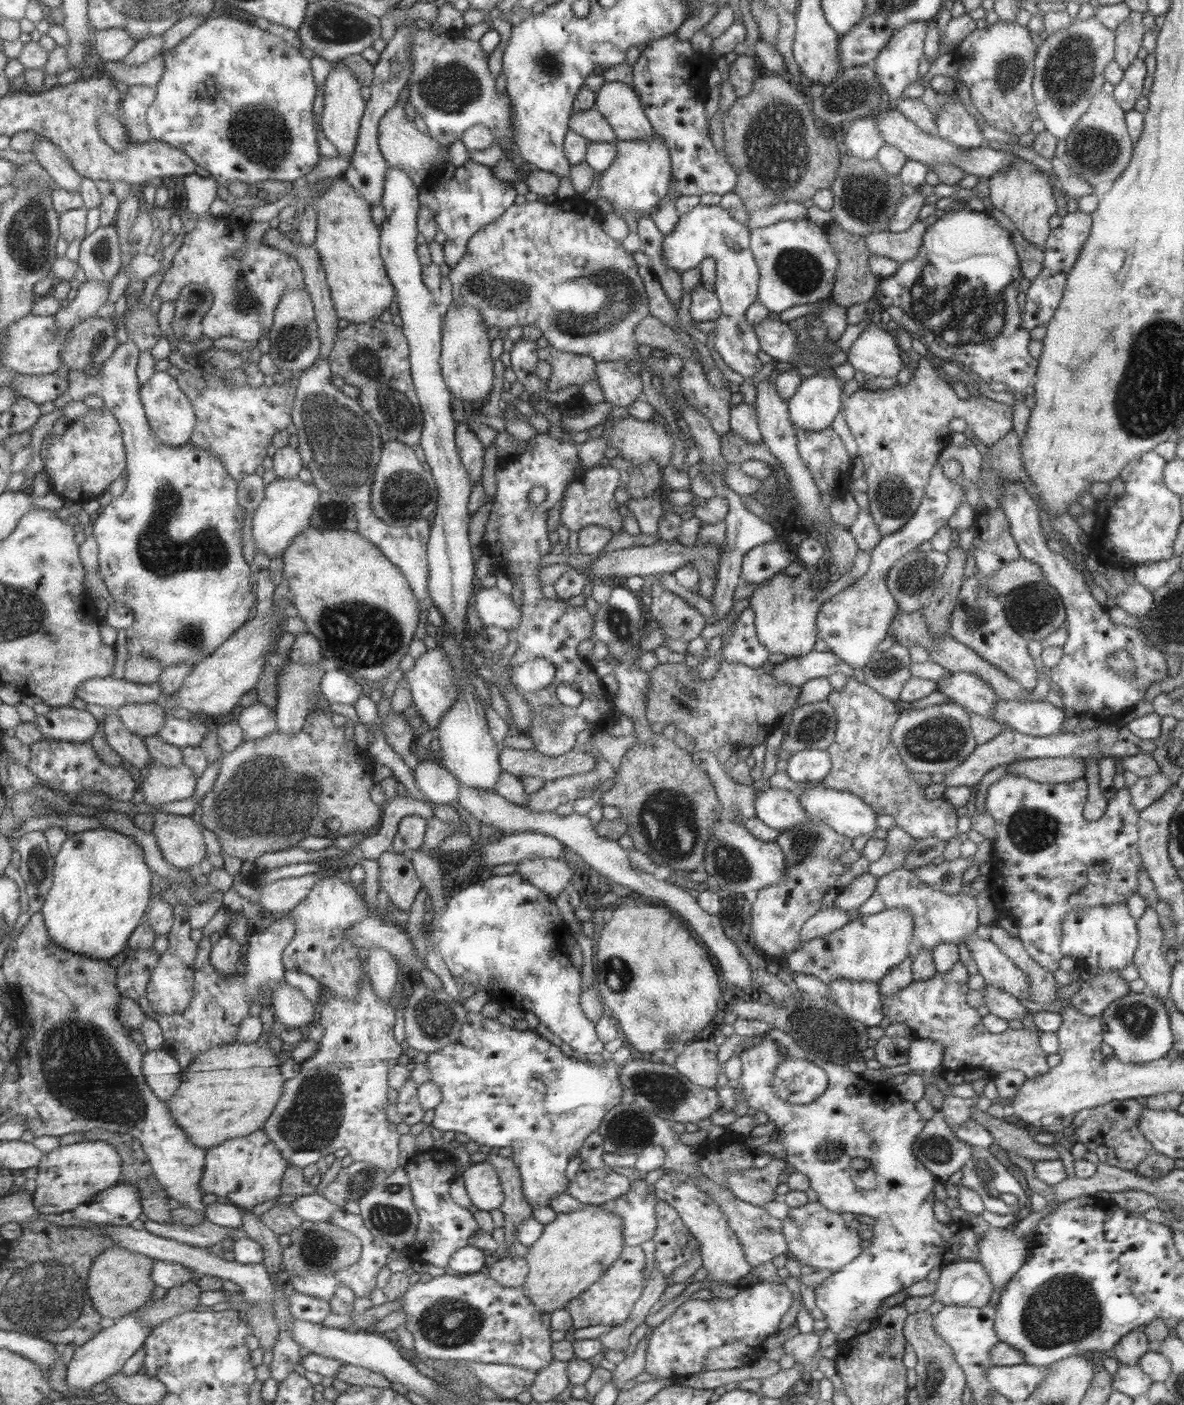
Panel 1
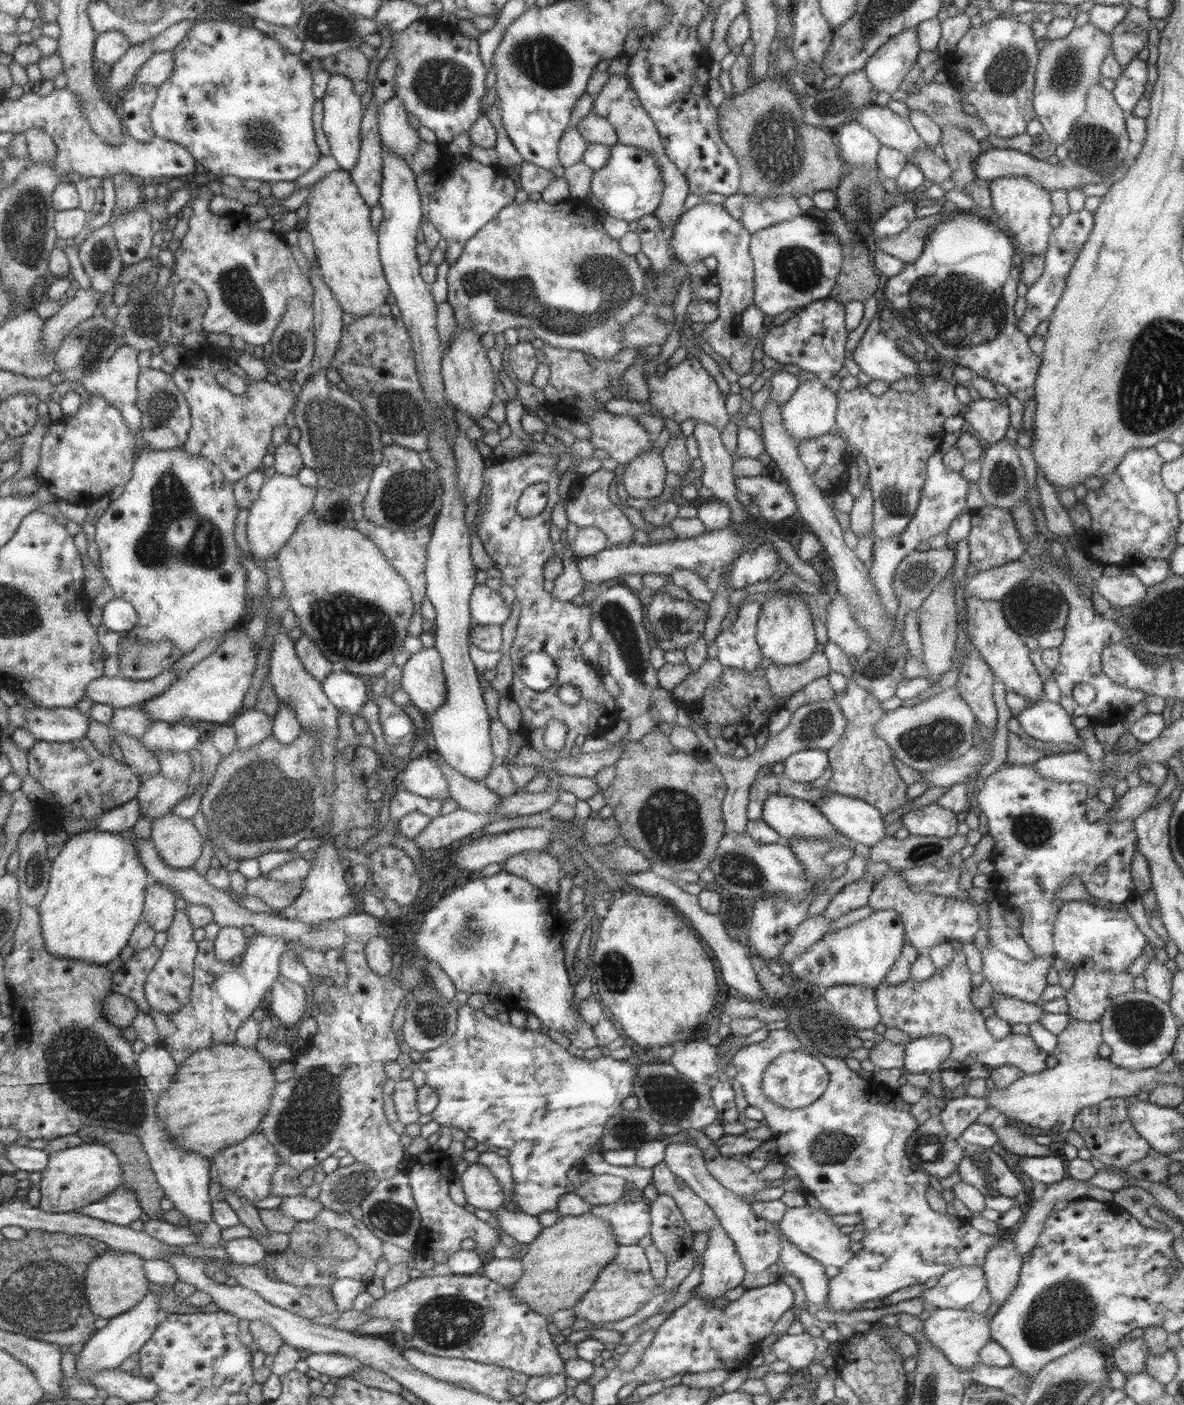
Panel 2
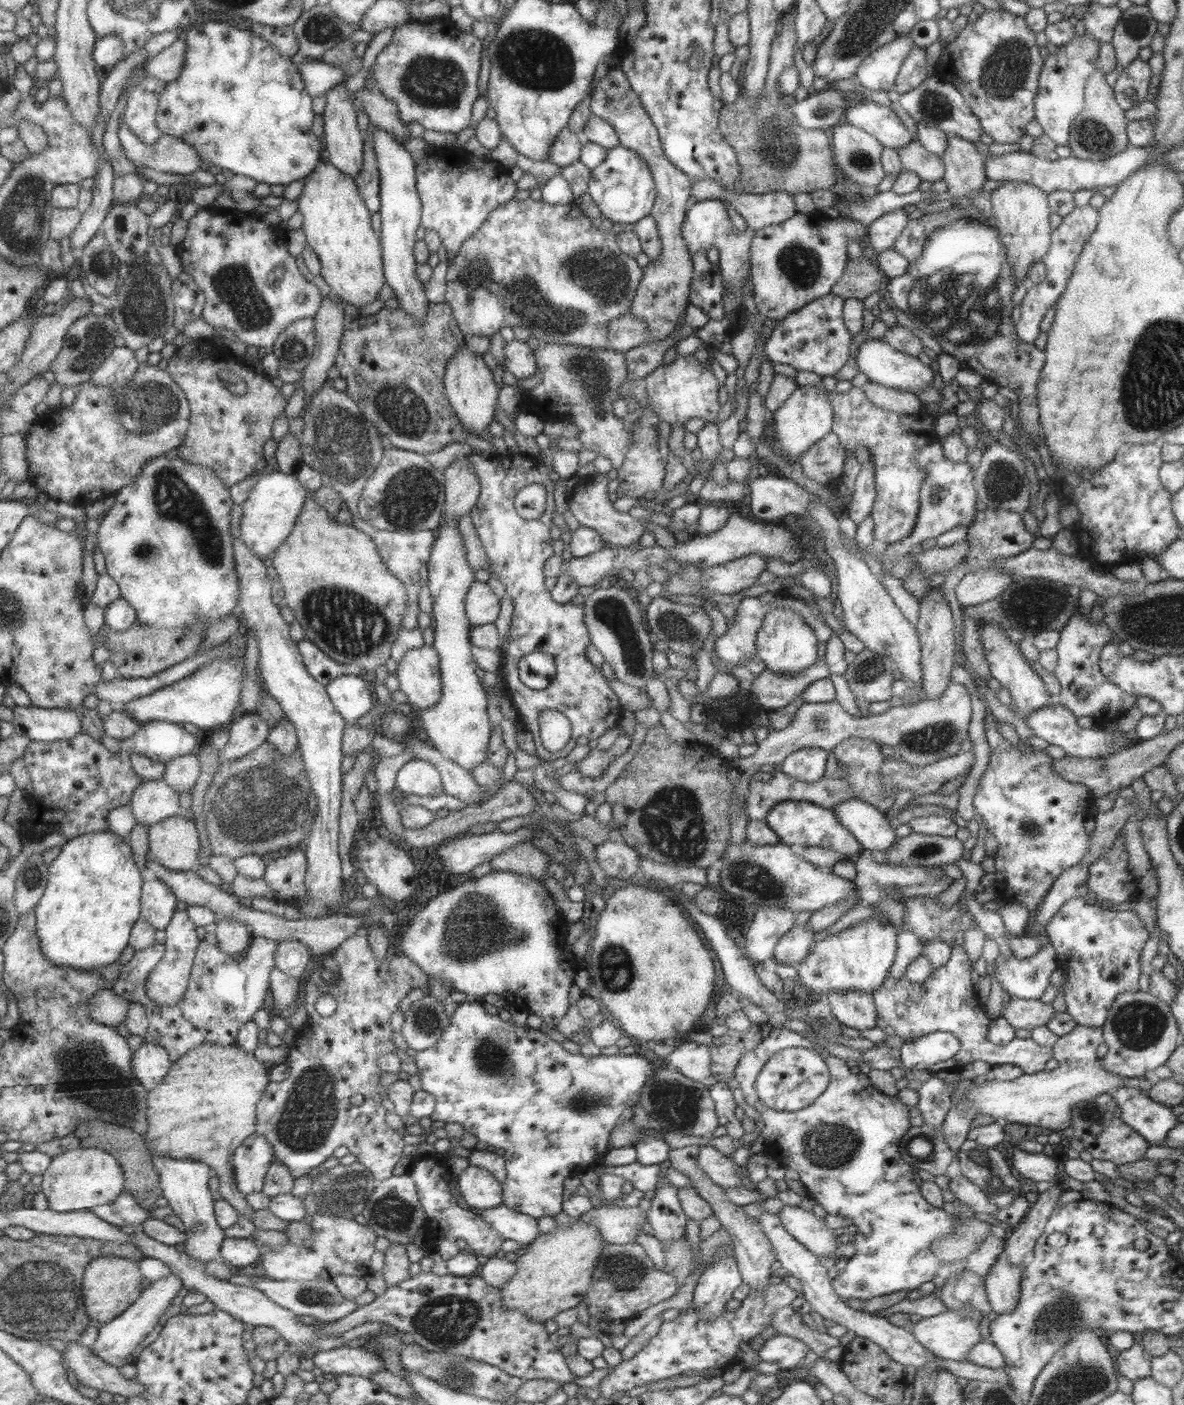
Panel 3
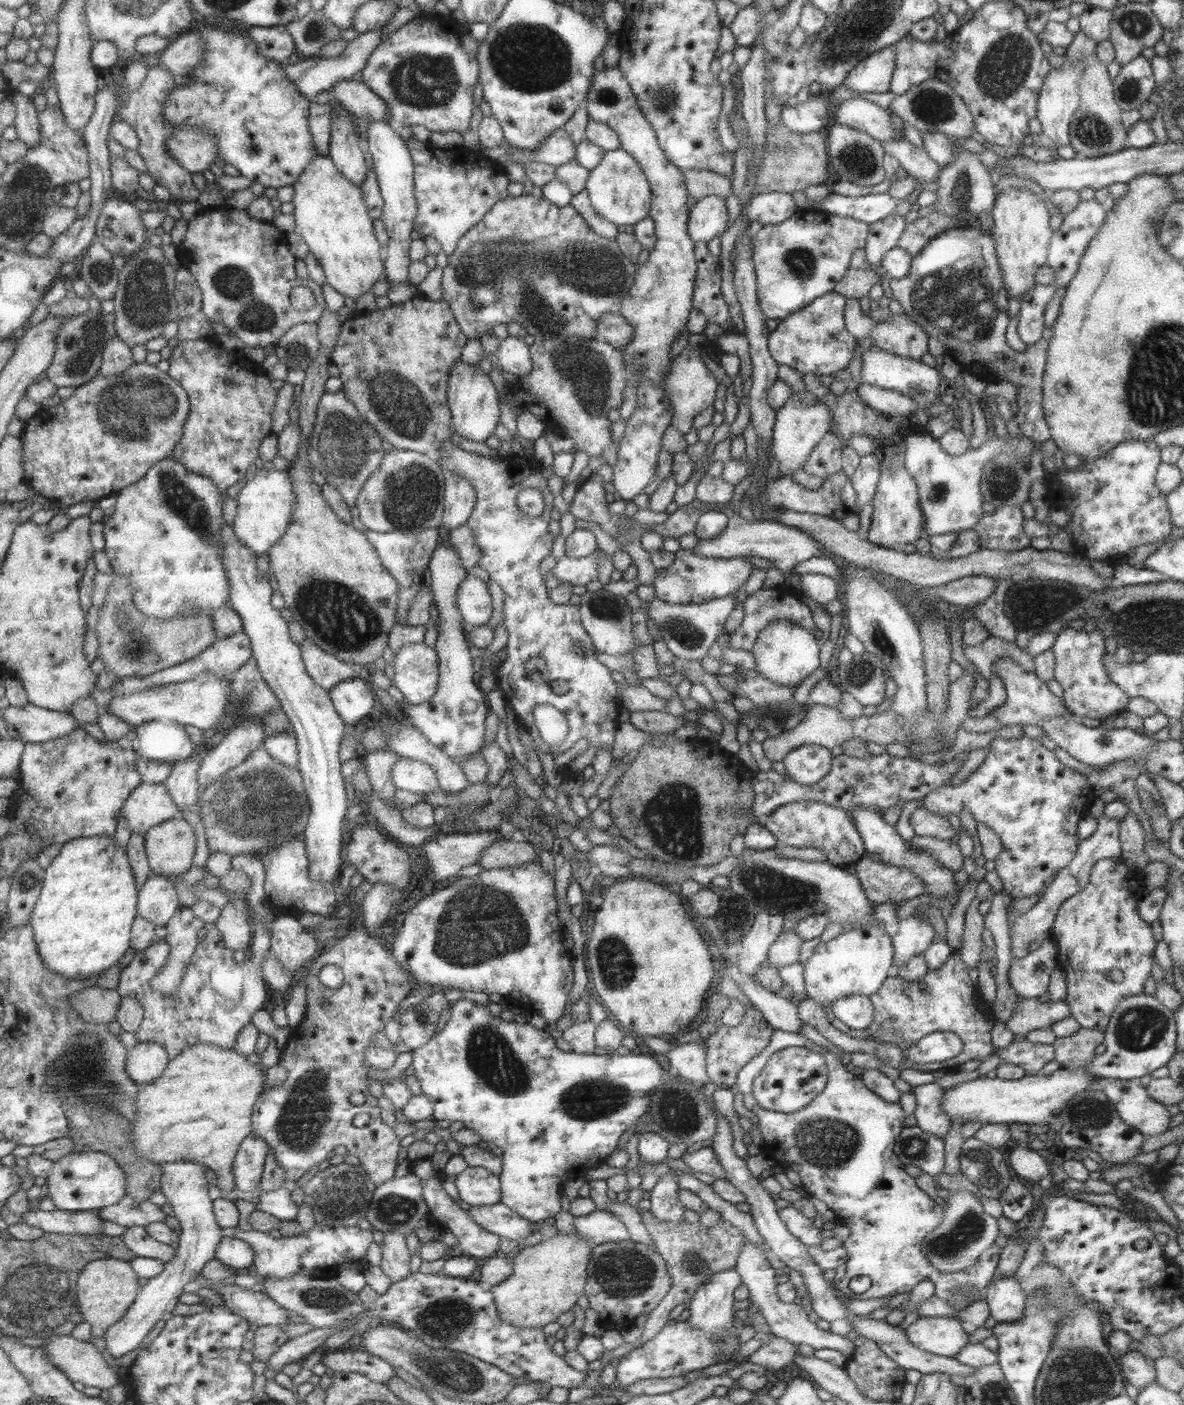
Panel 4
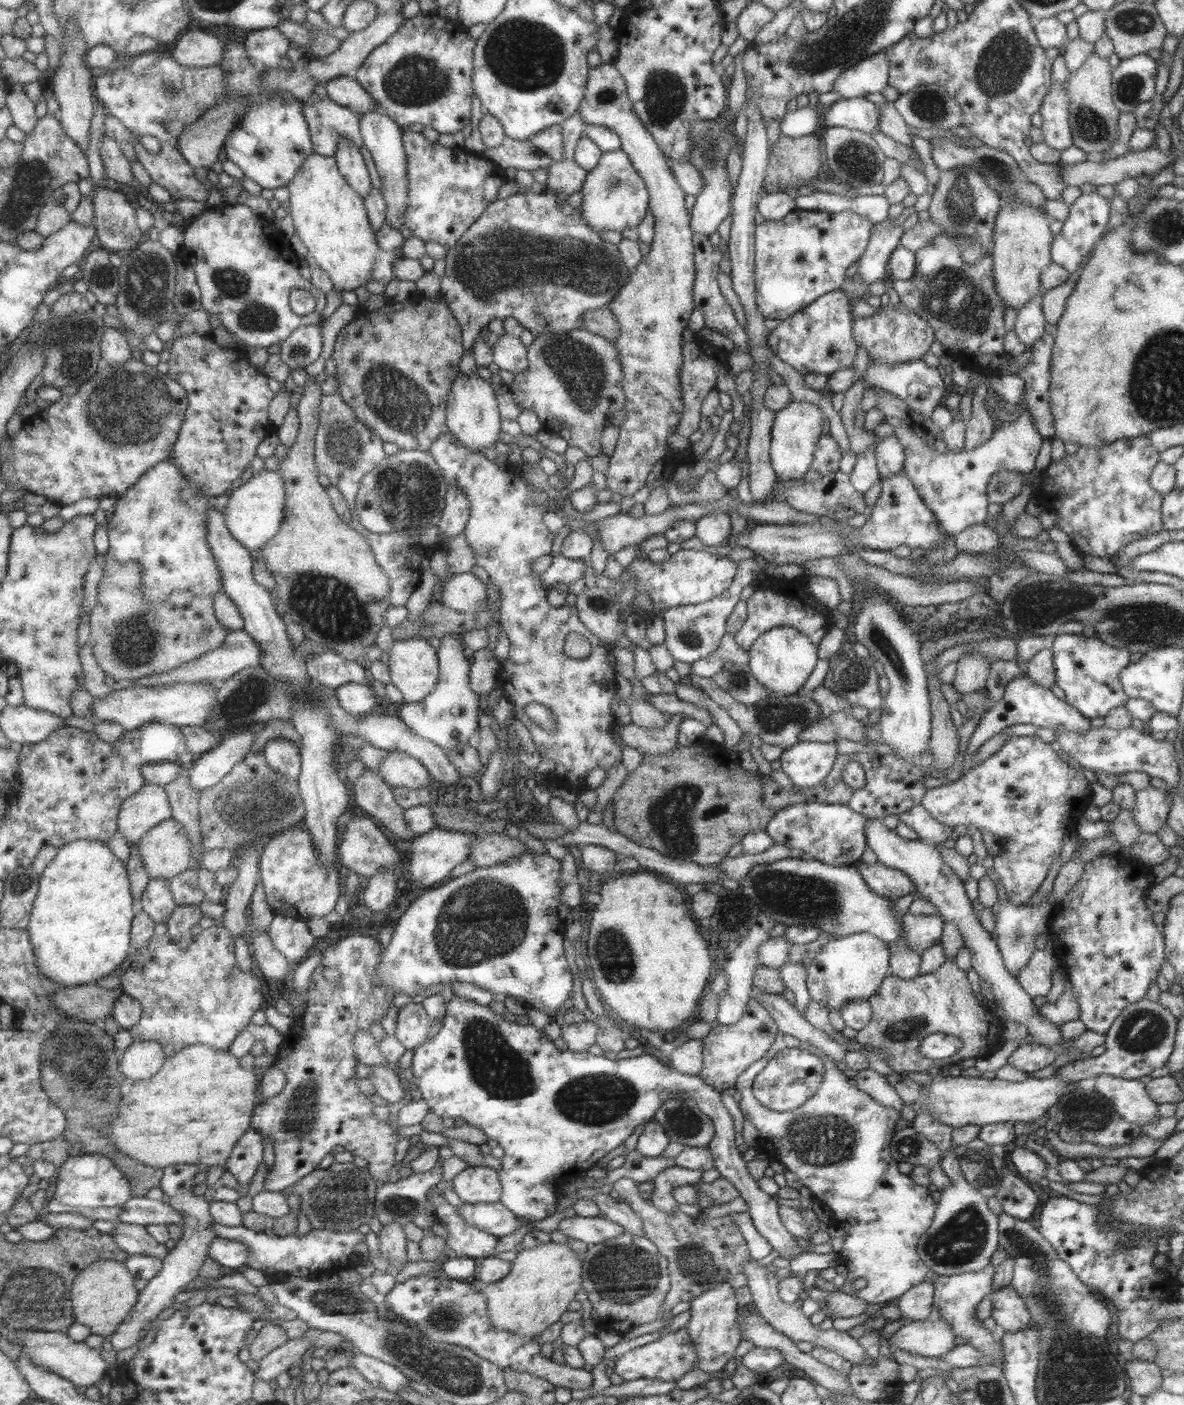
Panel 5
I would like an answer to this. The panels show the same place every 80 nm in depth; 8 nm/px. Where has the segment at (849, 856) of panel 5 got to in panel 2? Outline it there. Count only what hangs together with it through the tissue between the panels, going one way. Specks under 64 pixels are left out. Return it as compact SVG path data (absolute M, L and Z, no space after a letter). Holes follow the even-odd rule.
M779 793L770 794L765 797L760 810L761 820L770 826L782 841L788 838L808 838L808 839L827 839L833 841L836 846L843 848L854 848L856 842L841 836L830 825L830 822L813 806L811 802L804 801L792 796L782 795Z

